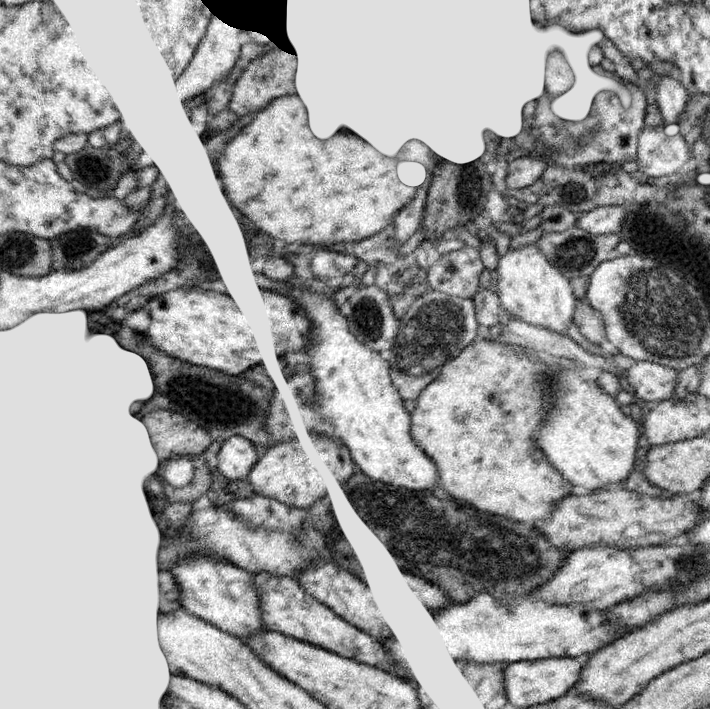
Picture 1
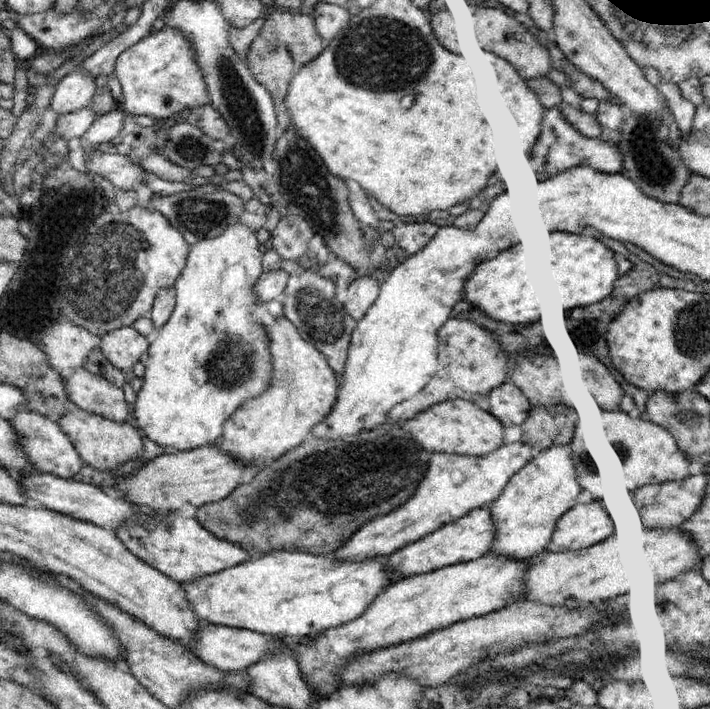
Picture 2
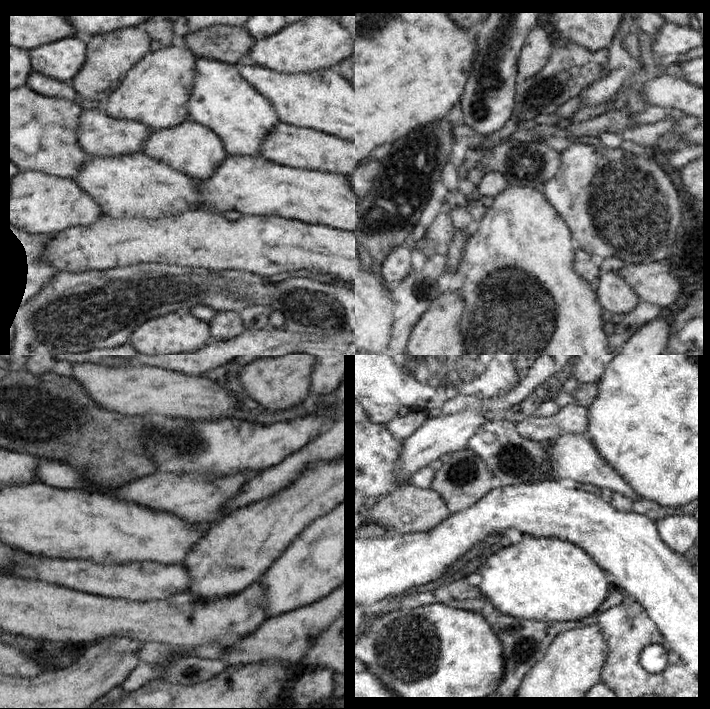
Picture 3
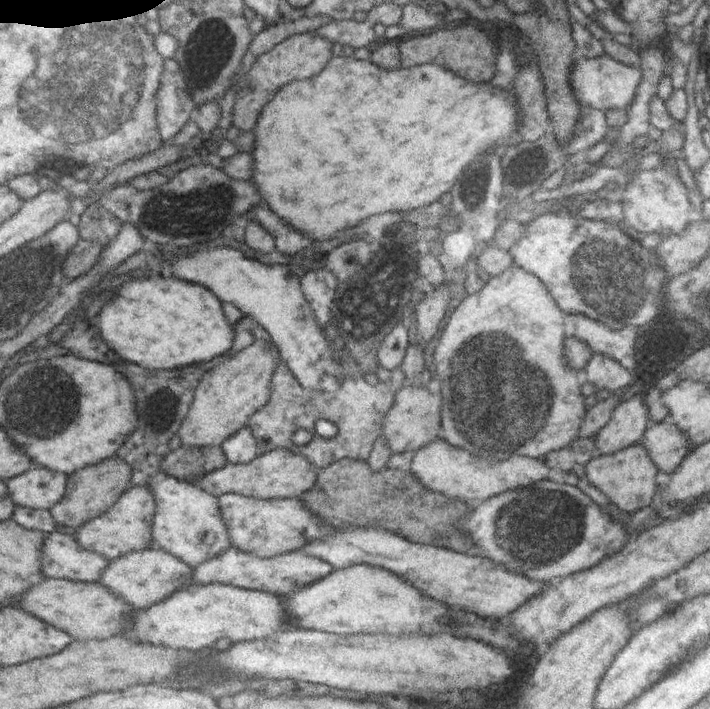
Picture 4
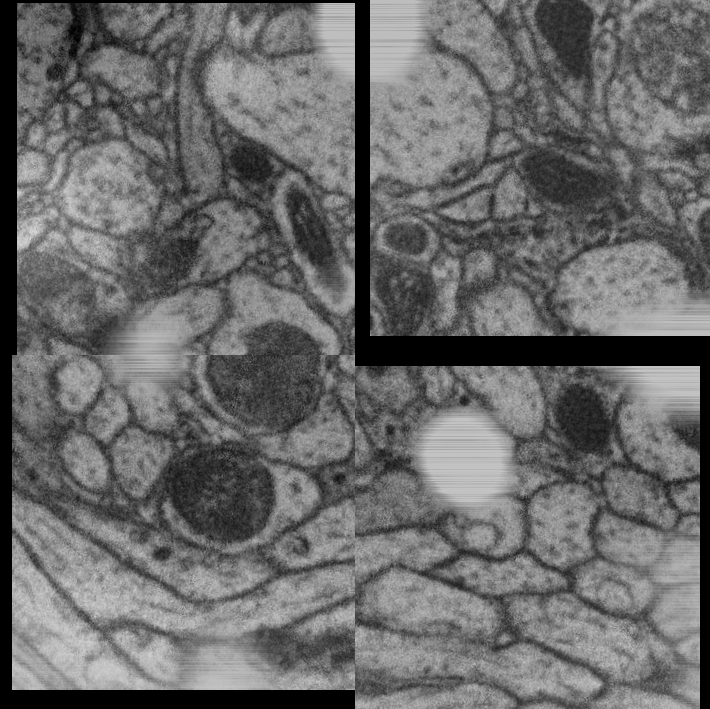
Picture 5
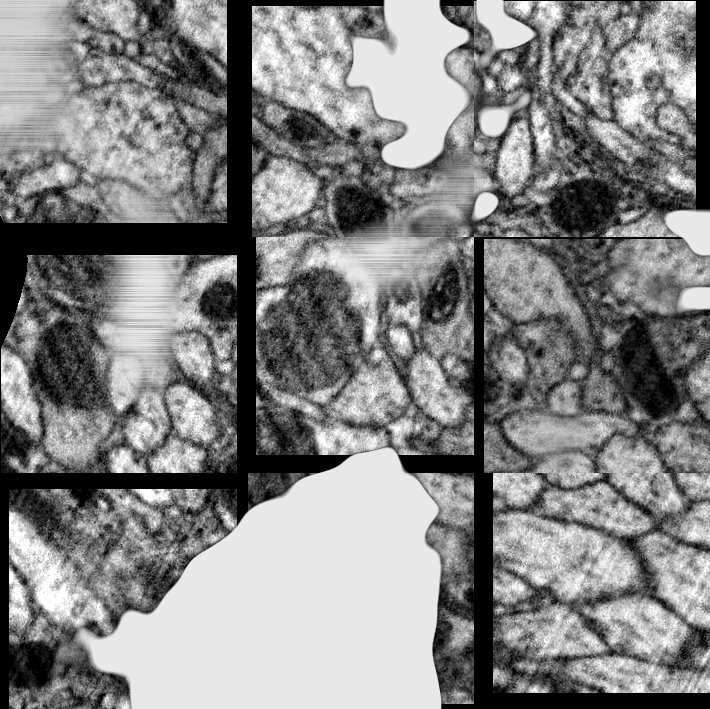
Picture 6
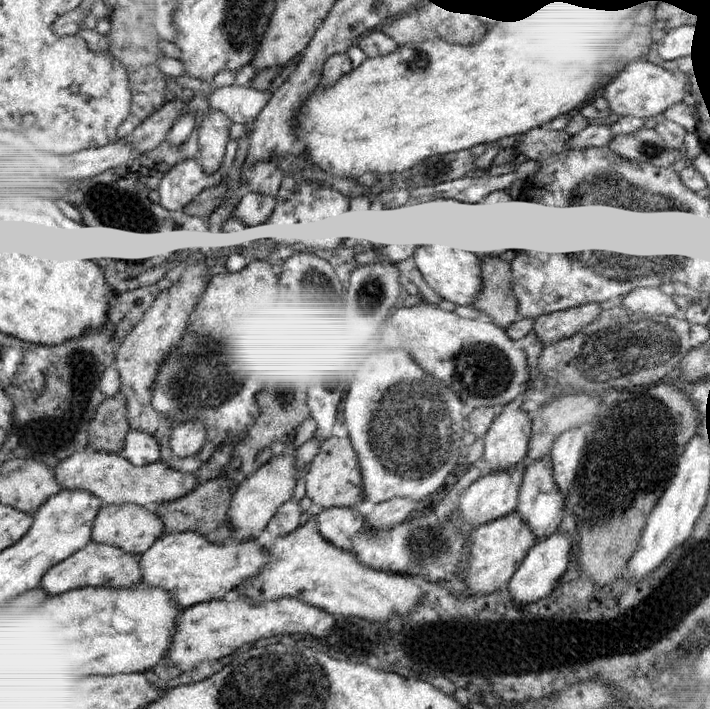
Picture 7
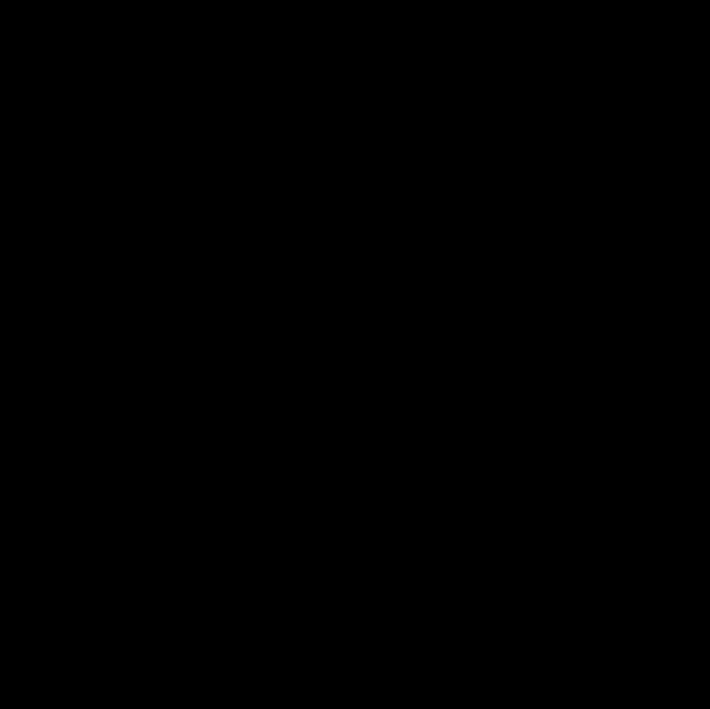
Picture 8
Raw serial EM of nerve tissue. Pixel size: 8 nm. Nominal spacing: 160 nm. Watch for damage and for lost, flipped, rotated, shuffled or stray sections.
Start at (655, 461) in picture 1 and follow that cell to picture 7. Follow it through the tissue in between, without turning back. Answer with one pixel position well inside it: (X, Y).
(497, 550)

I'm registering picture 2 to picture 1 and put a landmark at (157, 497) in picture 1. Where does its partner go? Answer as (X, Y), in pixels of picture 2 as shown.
(565, 447)

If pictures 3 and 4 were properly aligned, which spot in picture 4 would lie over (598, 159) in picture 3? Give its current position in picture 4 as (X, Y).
(591, 228)

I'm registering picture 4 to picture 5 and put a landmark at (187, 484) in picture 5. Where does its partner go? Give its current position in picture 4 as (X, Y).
(566, 519)

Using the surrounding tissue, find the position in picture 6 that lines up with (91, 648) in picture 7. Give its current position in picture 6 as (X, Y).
(611, 590)

